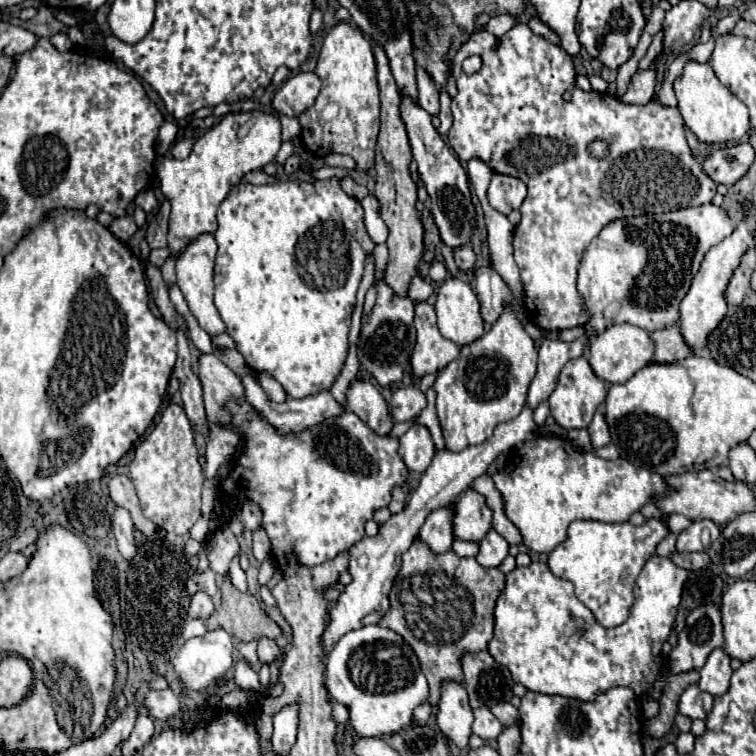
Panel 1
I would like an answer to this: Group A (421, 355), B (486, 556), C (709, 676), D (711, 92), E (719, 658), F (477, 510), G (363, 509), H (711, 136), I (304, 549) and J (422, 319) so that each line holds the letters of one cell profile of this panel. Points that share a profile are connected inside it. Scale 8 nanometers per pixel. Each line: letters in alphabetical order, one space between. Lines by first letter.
A J
B
C E
D H
F
G I

